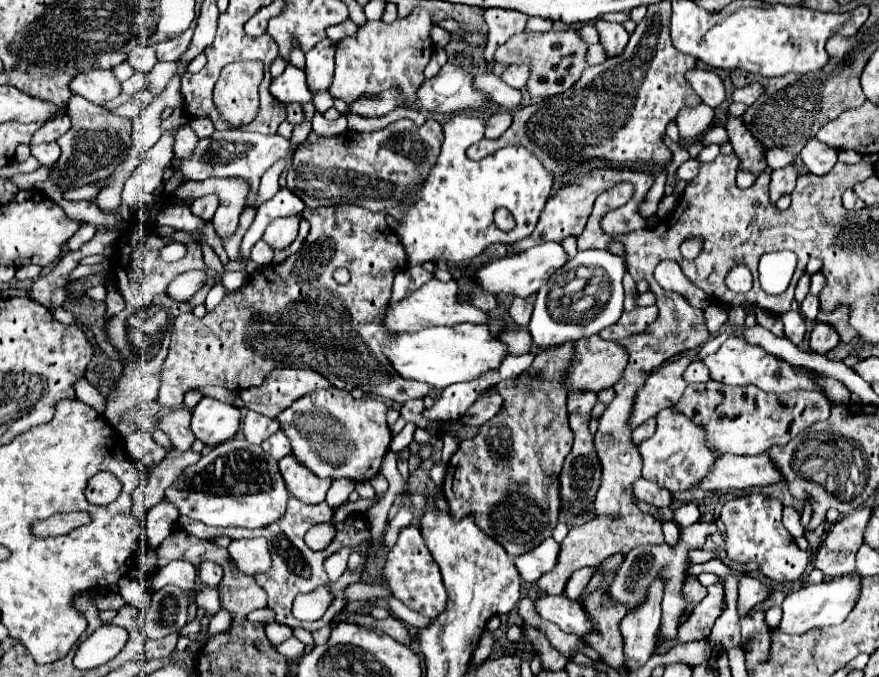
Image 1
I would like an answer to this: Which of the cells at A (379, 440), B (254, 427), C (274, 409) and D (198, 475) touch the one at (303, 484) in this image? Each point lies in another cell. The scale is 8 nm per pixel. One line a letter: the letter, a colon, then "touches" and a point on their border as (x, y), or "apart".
A: touches (310, 469)
B: apart
C: apart
D: touches (283, 479)

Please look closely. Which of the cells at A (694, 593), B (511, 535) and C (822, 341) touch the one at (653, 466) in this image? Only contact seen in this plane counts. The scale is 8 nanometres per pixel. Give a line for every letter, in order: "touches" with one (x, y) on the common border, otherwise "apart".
A: apart
B: apart
C: apart

